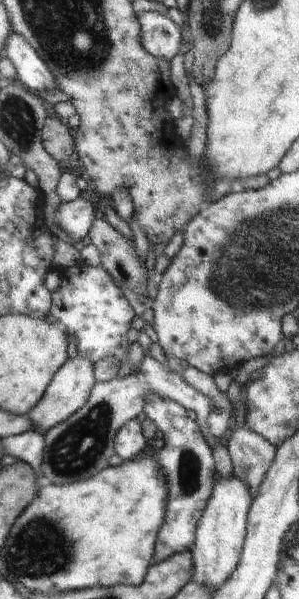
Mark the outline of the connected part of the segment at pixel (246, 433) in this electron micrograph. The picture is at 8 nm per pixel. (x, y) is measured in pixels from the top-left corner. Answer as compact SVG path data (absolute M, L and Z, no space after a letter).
M233 425L226 442L233 463L233 475L249 485L254 497L274 461L277 447L252 431L248 425Z

